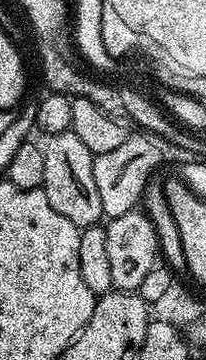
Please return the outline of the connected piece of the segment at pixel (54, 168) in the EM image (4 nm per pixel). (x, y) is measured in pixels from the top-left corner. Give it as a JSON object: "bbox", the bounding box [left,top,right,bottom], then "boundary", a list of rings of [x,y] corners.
{"bbox":[43,131,104,229],"boundary":[[[71,131],[62,132],[56,136],[47,136],[43,144],[45,154],[45,178],[43,193],[49,198],[49,206],[57,210],[64,218],[69,218],[79,229],[85,229],[90,224],[100,223],[104,219],[101,210],[101,194],[97,194],[97,181],[93,178],[93,162],[89,146],[77,138]]]}

